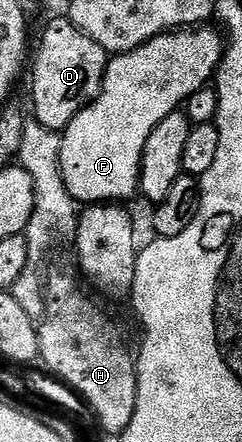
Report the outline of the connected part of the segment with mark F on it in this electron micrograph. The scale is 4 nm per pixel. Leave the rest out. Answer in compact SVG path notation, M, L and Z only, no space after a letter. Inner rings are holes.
M202 24L196 28L186 28L183 30L171 30L168 34L160 34L151 40L147 40L139 48L135 48L126 54L119 54L110 57L109 67L105 69L105 79L101 85L101 90L97 93L94 102L84 106L75 116L75 120L71 120L71 124L66 126L63 131L61 140L61 175L65 181L67 192L71 192L71 196L78 204L121 204L132 194L136 195L139 190L139 179L141 176L141 157L143 156L143 148L147 144L147 136L151 136L151 132L159 124L159 120L167 120L167 116L178 113L184 107L188 98L195 96L195 92L199 92L205 85L214 81L217 73L217 66L221 62L221 56L225 52L225 42L220 29L212 30L212 25Z

